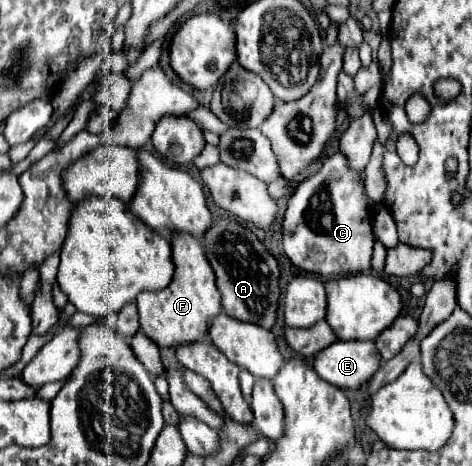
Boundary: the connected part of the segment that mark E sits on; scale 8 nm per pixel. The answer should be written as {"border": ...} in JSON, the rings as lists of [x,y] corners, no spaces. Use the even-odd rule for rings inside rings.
{"border":[[[335,341],[313,357],[315,373],[341,389],[357,389],[379,369],[373,341]]]}

